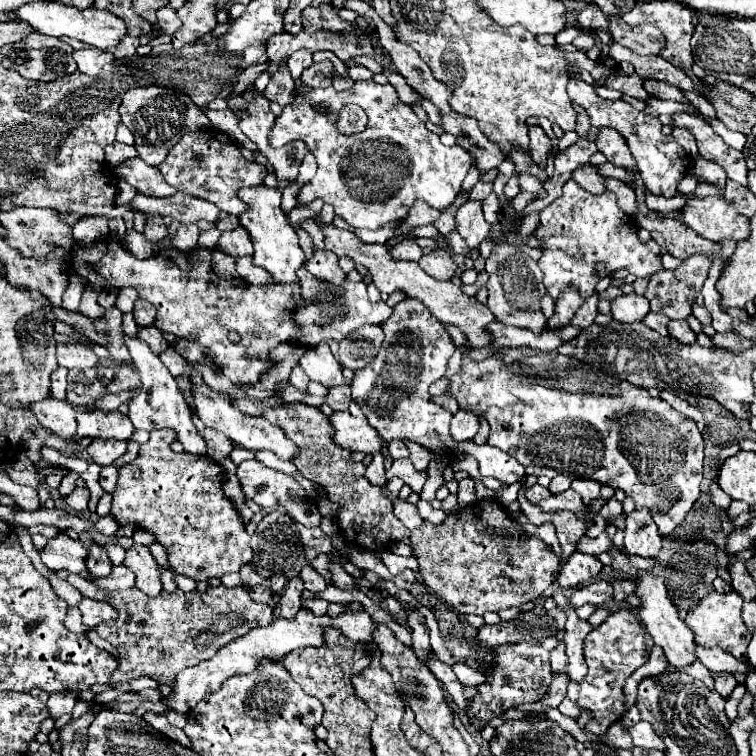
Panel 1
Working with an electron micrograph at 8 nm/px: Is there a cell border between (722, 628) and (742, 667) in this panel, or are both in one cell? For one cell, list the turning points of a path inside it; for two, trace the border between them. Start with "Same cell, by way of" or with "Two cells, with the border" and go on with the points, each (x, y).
Two cells, with the border (698, 645), (708, 649), (719, 647), (722, 648), (725, 652), (729, 652), (729, 654), (735, 656), (735, 658), (741, 659), (742, 661), (747, 661)

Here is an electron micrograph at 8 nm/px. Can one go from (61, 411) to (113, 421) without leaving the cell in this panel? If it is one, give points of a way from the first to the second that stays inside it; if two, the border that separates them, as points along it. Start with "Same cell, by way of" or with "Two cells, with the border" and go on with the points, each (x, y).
Two cells, with the border (71, 442), (71, 440), (74, 437), (76, 437), (78, 430), (78, 424), (76, 419), (77, 411)

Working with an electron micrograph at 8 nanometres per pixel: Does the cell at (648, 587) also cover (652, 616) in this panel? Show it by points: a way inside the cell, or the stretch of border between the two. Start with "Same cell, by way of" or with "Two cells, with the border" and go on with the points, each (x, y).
Same cell, by way of (654, 600)

